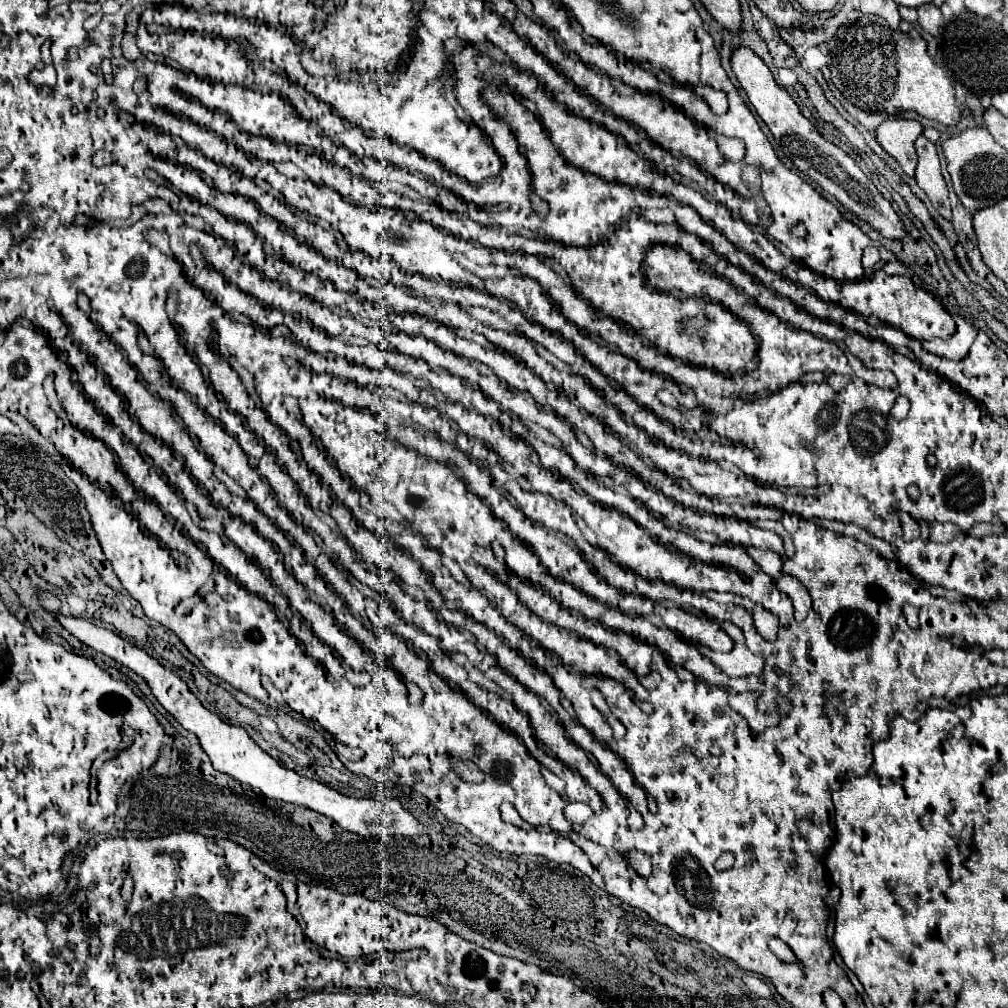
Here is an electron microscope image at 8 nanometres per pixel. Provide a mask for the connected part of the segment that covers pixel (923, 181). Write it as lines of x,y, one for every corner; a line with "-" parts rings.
920,136
916,140
916,152
918,152
918,166
916,166
916,182
930,198
932,206
938,210
938,214
946,220
950,220
950,202
948,202
948,190
944,184
944,178
940,174
940,162
936,154
936,146

